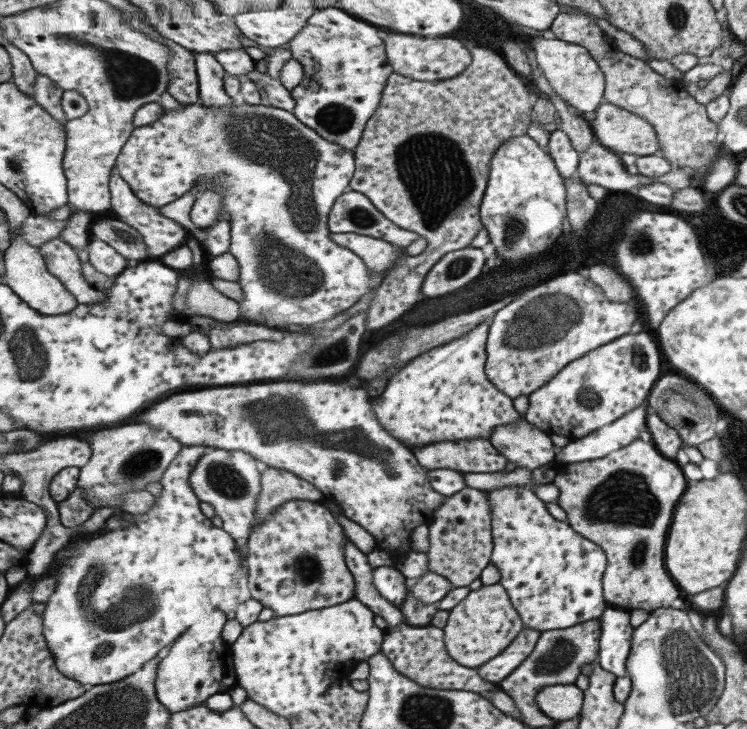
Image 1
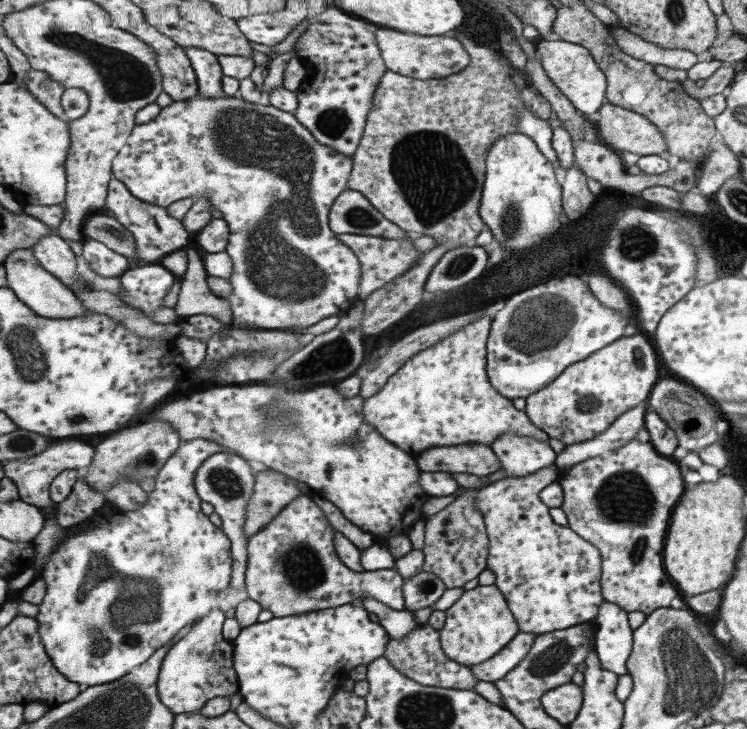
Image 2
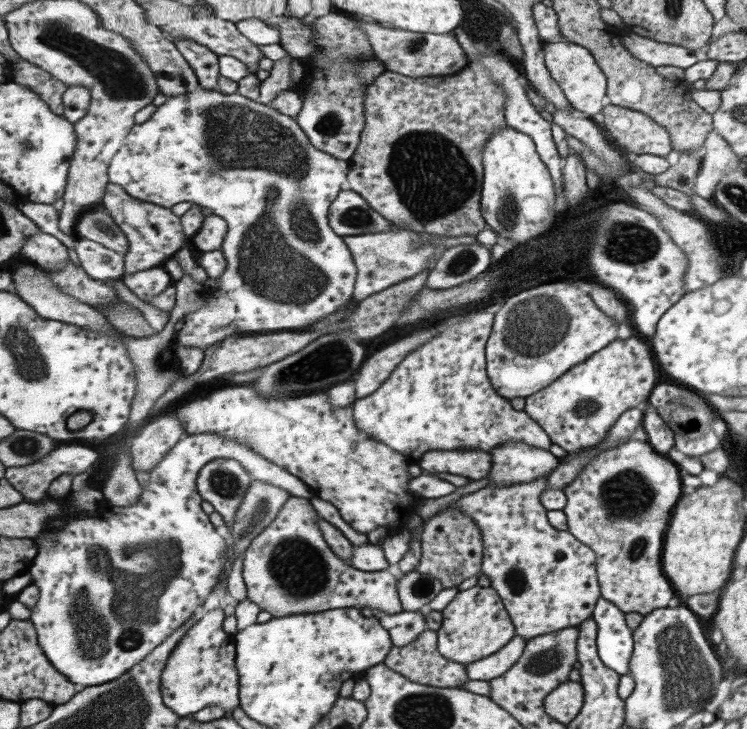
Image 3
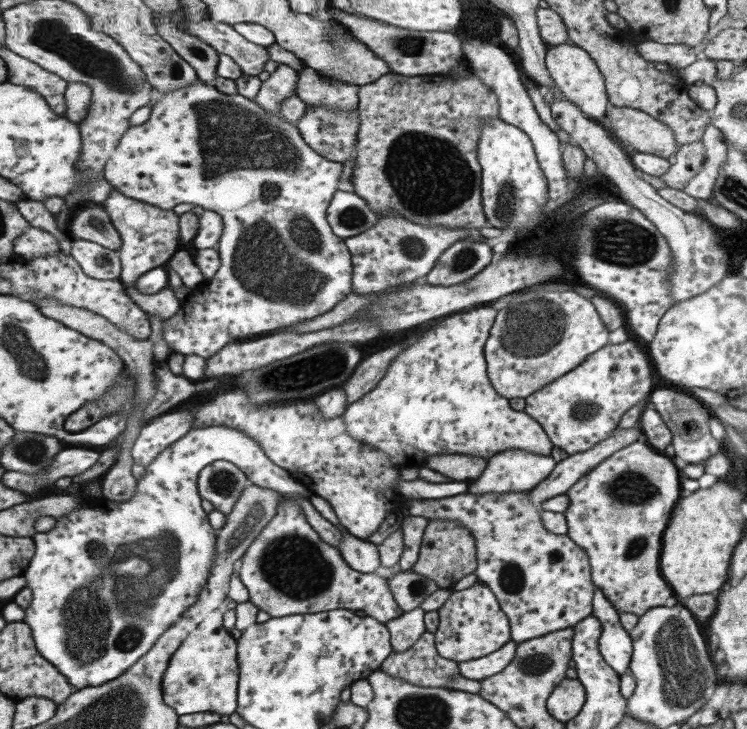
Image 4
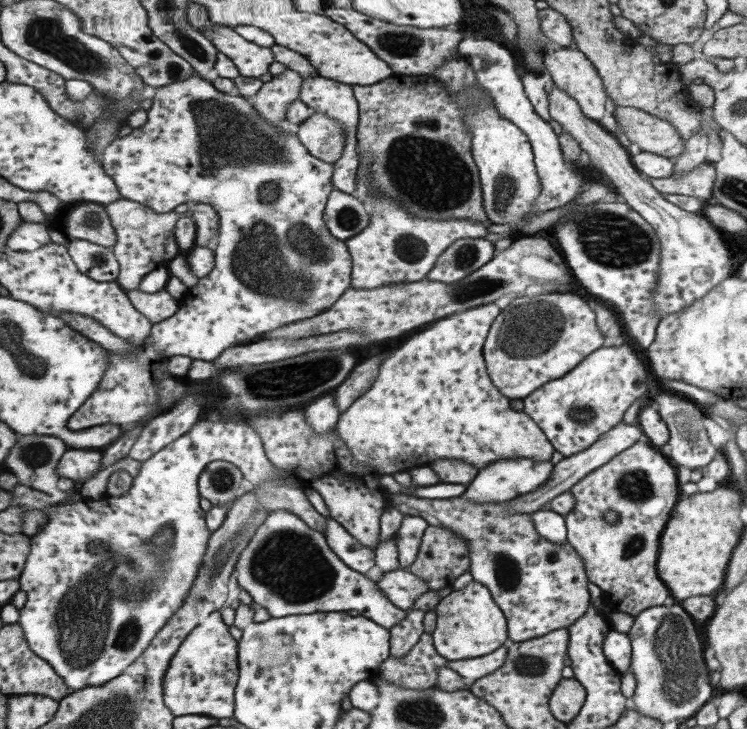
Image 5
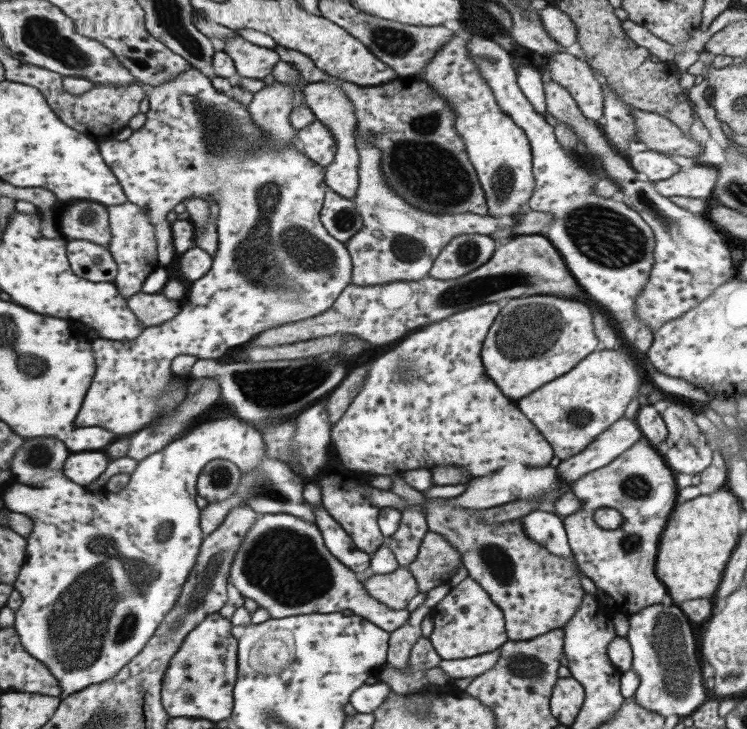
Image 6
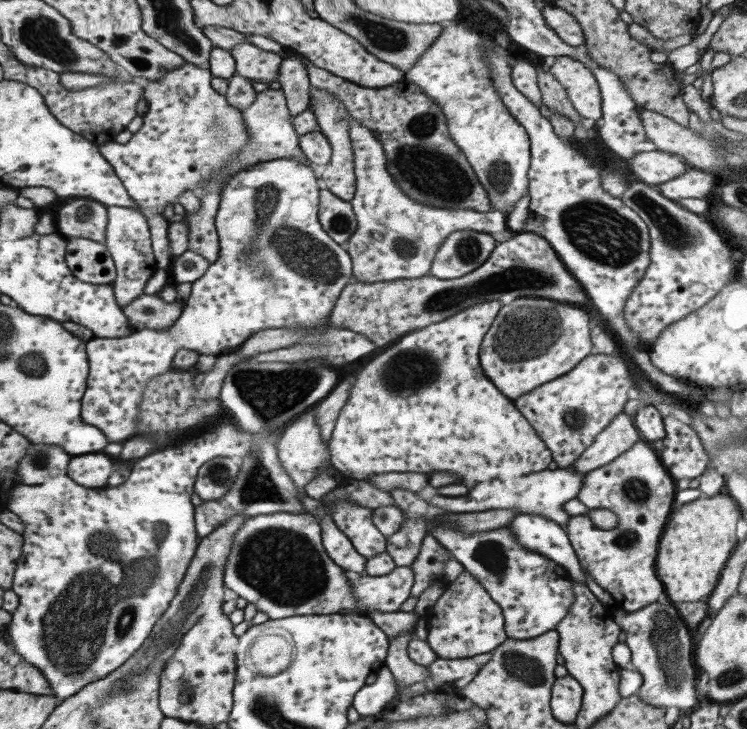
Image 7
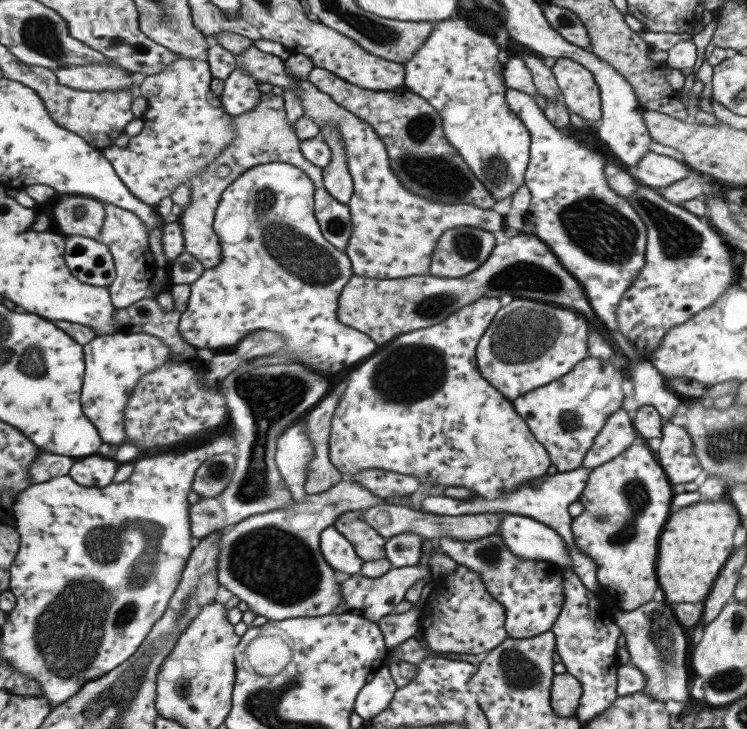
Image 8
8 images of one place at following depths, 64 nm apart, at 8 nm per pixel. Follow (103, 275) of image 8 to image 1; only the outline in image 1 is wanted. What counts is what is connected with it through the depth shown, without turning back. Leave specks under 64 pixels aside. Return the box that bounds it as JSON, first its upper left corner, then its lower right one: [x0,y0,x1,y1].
[87,240,132,278]

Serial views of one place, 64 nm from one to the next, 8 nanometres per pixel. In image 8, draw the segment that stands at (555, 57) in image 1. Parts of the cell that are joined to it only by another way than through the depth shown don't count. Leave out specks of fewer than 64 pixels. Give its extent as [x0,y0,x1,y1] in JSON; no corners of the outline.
[552,58,599,123]

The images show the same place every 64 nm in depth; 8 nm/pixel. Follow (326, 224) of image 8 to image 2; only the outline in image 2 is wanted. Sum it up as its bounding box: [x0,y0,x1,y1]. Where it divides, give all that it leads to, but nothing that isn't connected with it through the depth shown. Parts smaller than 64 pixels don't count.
[330,189,415,237]

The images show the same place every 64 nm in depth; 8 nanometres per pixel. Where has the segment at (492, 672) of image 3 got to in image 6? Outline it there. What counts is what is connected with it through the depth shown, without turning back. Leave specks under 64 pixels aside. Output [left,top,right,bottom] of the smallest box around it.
[437,650,501,680]

